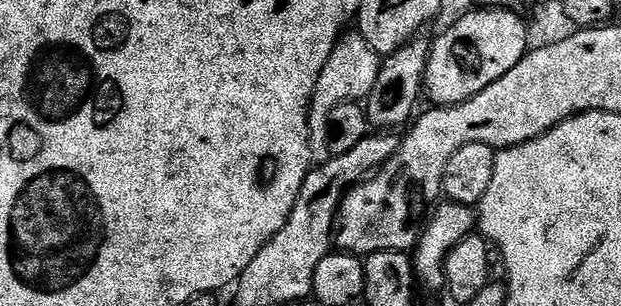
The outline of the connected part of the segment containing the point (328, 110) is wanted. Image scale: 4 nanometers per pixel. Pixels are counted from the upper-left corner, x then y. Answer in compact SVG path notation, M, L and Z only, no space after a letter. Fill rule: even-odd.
M346 32L338 39L336 48L332 48L332 56L328 56L328 64L324 64L324 72L320 72L320 80L316 80L314 94L310 97L311 163L321 164L332 157L328 148L328 116L332 116L332 108L345 102L361 103L369 98L381 63L382 58L372 48L372 44L364 40L362 34Z

